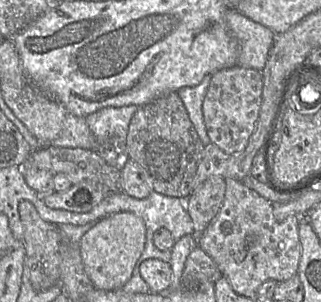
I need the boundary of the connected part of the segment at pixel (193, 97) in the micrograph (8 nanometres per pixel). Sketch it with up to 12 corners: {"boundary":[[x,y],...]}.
{"boundary":[[206,75],[197,86],[176,92],[204,146],[212,143],[202,111],[211,82]]}

